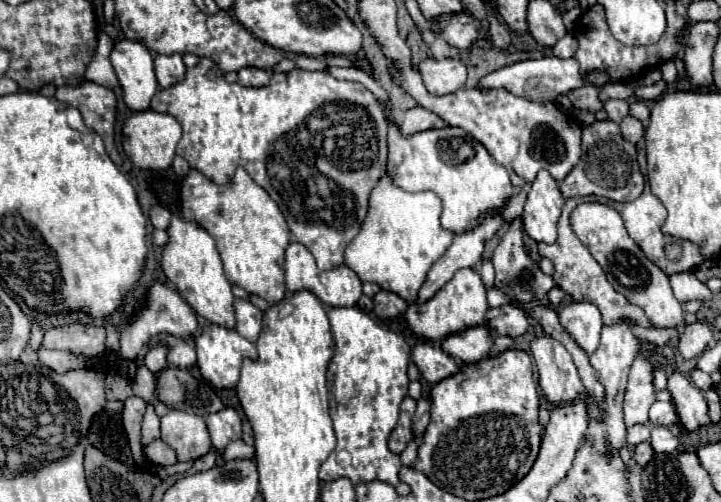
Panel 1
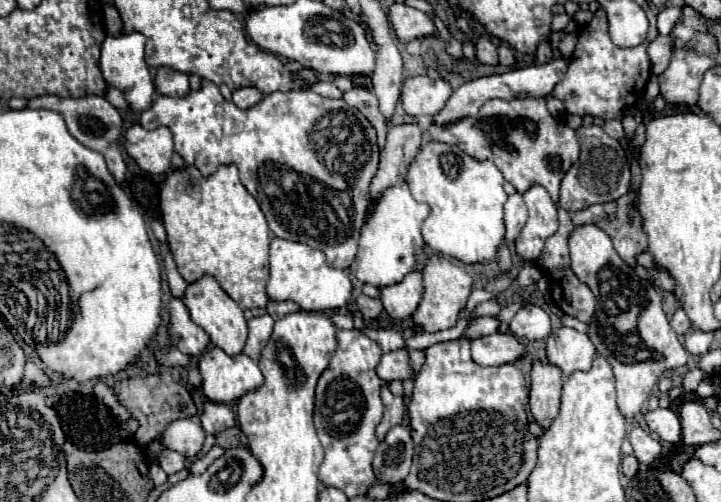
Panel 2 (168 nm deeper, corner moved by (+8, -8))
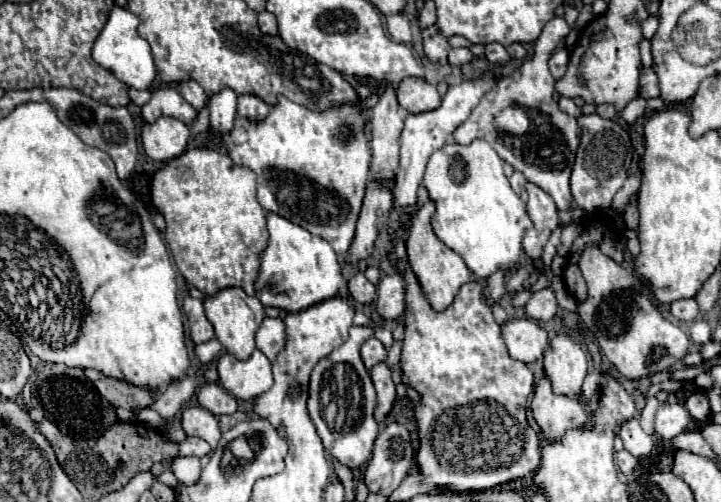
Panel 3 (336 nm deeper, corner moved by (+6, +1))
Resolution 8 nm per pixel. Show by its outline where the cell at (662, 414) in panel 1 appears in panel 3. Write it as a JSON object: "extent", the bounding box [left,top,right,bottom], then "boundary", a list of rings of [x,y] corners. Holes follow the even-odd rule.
{"extent":[656,403,690,439],"boundary":[[[660,403],[656,411],[656,431],[664,439],[674,439],[676,435],[684,433],[690,421],[690,413],[684,405],[678,403]]]}

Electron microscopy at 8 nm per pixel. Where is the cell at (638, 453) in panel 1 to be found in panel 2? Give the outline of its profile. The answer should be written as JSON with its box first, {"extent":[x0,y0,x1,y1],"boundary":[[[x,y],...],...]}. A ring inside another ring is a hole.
{"extent":[622,456,638,478],"boundary":[[[624,456],[622,458],[622,474],[626,478],[632,478],[638,472],[638,460],[634,456]]]}

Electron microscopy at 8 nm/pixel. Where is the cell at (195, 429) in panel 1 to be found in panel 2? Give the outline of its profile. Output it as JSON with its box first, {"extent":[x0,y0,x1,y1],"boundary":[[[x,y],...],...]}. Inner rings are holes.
{"extent":[164,418,206,458],"boundary":[[[182,418],[172,422],[164,432],[164,446],[170,450],[176,450],[188,458],[194,458],[204,444],[206,432],[202,430],[202,426],[198,422],[194,422],[192,418]]]}

